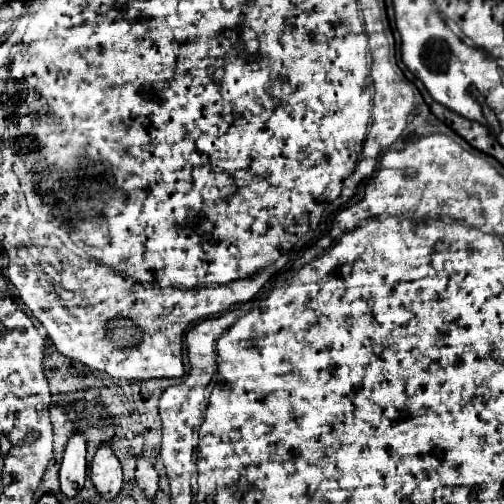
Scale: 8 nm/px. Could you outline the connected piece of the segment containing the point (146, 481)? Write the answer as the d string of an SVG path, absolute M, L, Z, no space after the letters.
M139 457L139 459L137 459L135 481L137 481L139 487L145 491L145 495L147 495L149 499L153 499L153 495L155 495L155 491L157 491L159 473L157 473L157 469L151 465L149 459L145 459L145 457Z

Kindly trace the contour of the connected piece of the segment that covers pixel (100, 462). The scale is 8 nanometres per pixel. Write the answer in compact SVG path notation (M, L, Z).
M101 443L97 447L93 463L91 463L91 481L97 487L97 491L105 495L107 499L117 497L117 493L121 491L123 473L111 443Z

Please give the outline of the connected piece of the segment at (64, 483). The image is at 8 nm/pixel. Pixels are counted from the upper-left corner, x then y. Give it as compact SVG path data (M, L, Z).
M75 431L65 447L61 469L59 469L59 481L61 481L61 491L65 497L75 497L77 491L83 487L85 475L87 475L87 441L83 431Z

